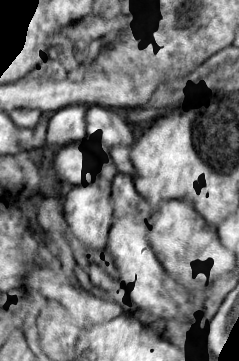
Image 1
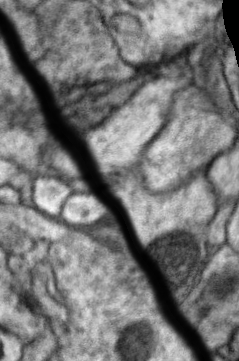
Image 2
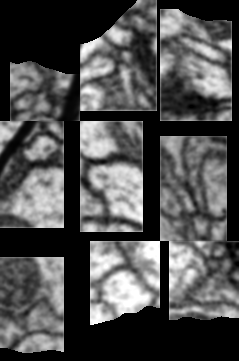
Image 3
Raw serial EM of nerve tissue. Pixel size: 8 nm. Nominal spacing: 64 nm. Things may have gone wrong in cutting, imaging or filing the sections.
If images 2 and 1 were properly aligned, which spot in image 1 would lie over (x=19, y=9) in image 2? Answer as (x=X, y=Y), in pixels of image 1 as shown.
(x=12, y=333)

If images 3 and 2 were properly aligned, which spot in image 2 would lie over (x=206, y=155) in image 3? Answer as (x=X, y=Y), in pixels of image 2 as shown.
(x=54, y=70)

